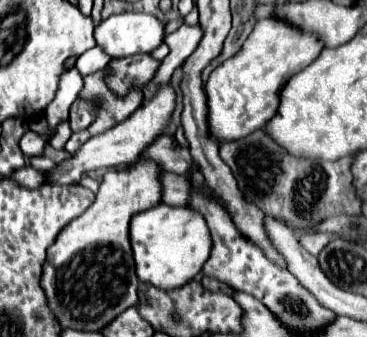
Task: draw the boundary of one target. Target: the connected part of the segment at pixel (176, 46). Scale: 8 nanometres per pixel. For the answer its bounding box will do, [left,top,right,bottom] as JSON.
[144,24,202,100]

